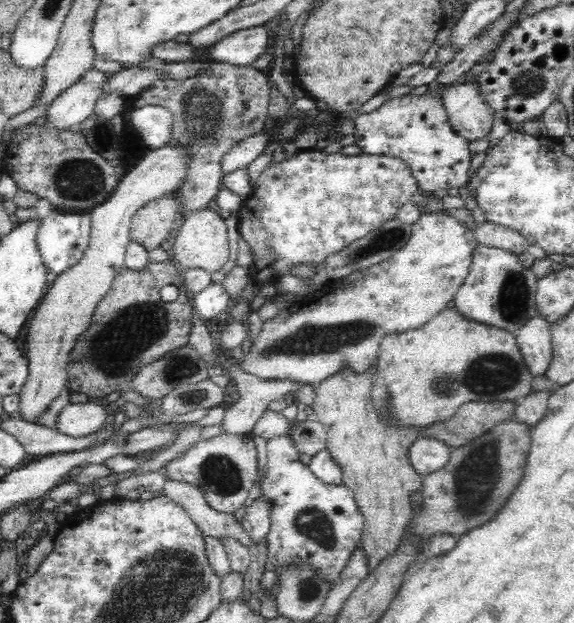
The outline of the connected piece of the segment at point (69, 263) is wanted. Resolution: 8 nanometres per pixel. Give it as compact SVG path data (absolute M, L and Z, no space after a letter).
M54 210L46 218L40 220L38 230L36 230L36 248L40 252L42 264L48 272L54 272L58 276L66 274L66 270L72 270L82 262L84 254L90 248L90 238L94 230L94 214L90 210L86 212L64 212L64 210Z

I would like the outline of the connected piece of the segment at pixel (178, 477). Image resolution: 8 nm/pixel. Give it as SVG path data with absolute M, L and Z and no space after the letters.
M214 436L212 440L206 440L200 446L192 448L192 452L182 456L182 460L172 460L170 464L166 464L164 474L170 480L198 488L206 504L216 514L234 516L234 512L240 510L248 500L248 494L258 478L256 442L250 436Z

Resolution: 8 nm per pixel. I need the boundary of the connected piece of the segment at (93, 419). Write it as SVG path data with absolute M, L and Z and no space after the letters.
M98 402L68 404L56 418L56 432L64 436L86 436L104 426L106 406Z

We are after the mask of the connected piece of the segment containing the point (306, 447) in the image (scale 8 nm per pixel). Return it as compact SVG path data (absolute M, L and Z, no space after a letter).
M308 418L306 422L296 422L290 428L290 438L298 450L298 454L306 454L306 456L316 456L318 452L324 452L328 448L328 436L324 426L314 420Z

